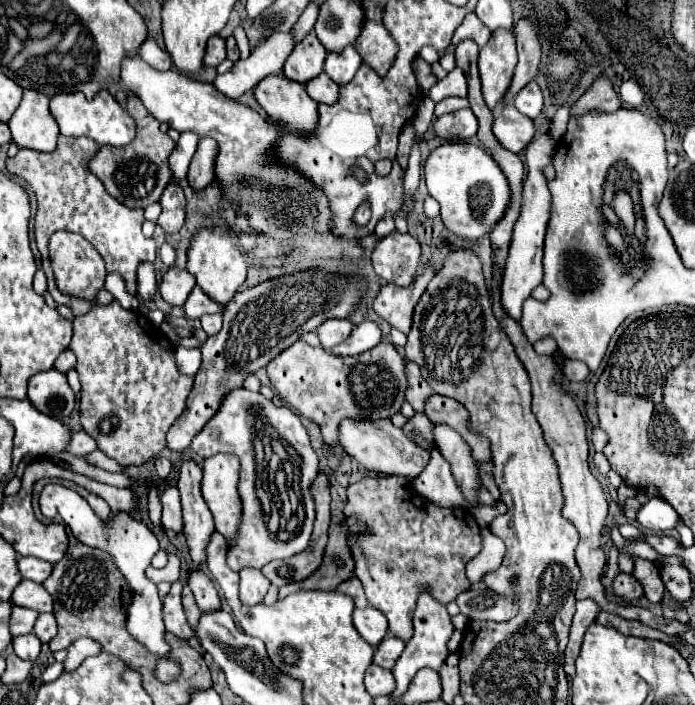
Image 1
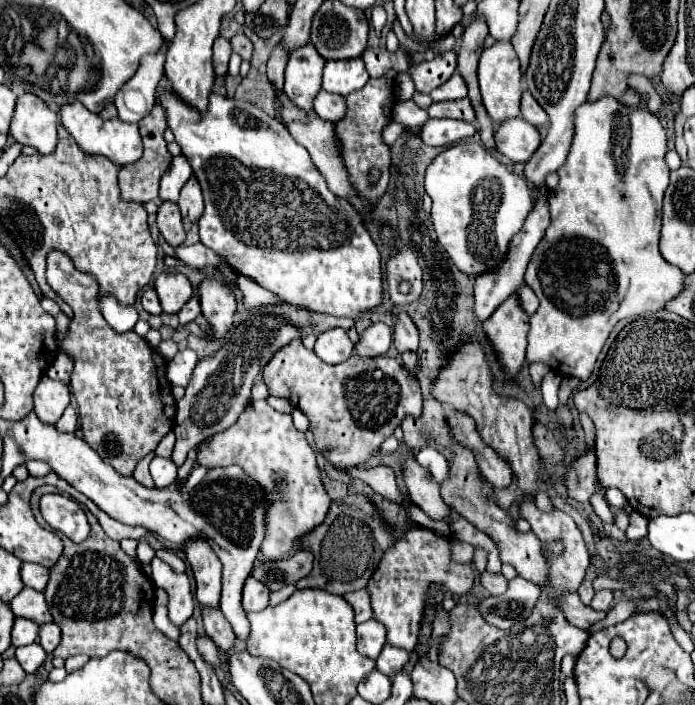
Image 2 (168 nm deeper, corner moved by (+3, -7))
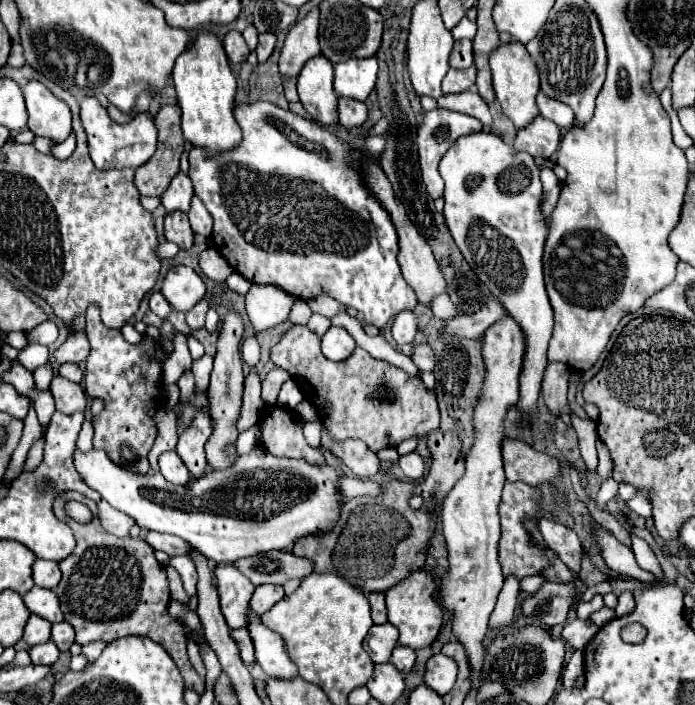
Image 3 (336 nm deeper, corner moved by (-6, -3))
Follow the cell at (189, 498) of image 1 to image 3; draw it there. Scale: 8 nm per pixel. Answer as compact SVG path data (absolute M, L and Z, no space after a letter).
M218 563L214 569L216 587L220 595L220 609L230 627L246 627L248 601L254 593L254 585L232 563Z

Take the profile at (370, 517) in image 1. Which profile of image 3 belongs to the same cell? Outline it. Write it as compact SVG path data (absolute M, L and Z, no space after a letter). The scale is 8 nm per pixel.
M418 569L394 587L386 591L386 607L388 607L388 621L398 627L400 631L400 645L412 647L412 649L422 649L432 645L432 641L438 637L440 627L442 627L442 607L436 603L436 591L438 585L432 579L432 573L426 569Z

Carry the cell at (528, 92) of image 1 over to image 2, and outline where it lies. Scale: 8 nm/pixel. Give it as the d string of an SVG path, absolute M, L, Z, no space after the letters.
M523 91L523 99L521 99L521 115L525 121L533 123L535 127L541 127L549 121L547 113L543 111L543 107L533 99L533 95L529 91Z

